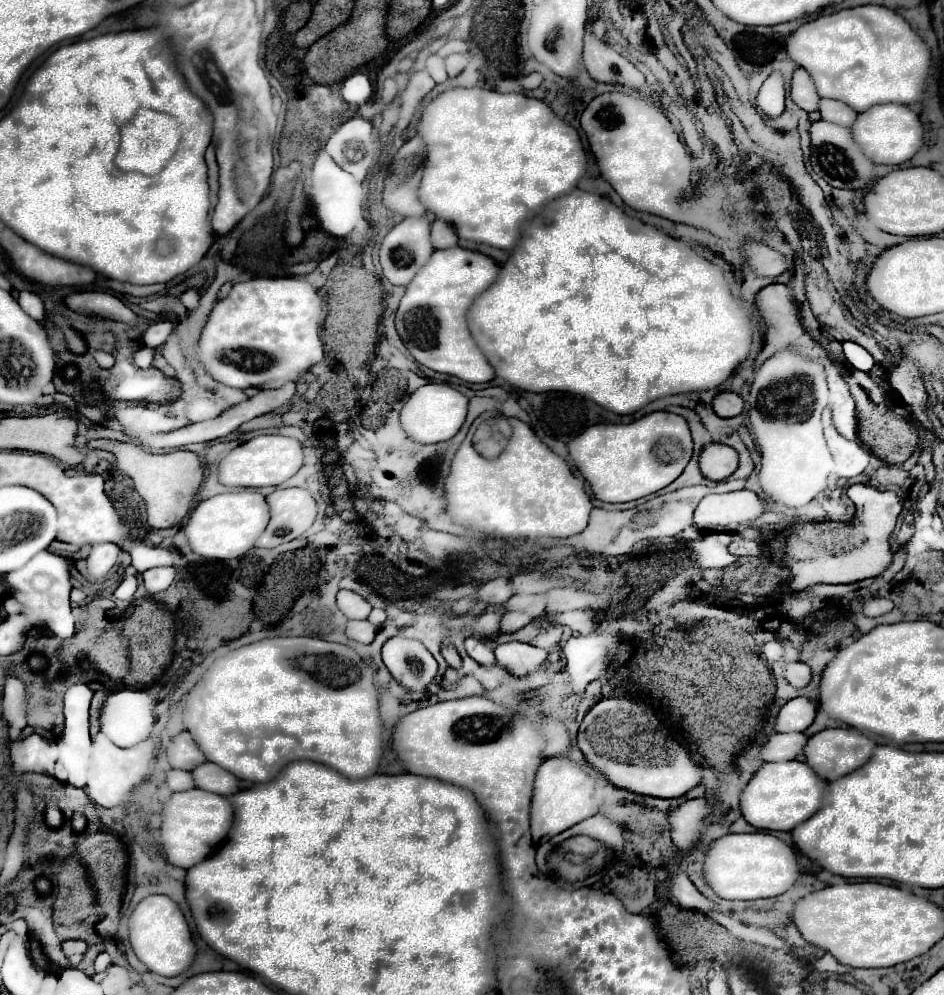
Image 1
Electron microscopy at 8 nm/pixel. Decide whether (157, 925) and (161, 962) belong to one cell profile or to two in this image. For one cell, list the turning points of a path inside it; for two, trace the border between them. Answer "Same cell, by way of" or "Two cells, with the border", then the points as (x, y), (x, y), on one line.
Same cell, by way of (157, 944)

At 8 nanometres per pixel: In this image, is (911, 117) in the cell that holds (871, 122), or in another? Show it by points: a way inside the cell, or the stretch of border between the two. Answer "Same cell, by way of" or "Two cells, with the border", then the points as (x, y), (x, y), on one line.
Same cell, by way of (876, 123)

